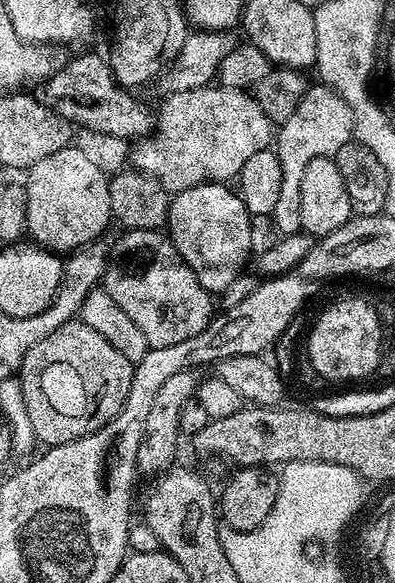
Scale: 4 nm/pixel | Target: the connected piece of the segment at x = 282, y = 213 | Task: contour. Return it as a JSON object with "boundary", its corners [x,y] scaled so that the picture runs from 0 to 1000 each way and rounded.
{"boundary":[[[813,142],[787,144],[759,184],[739,190],[739,199],[701,223],[699,261],[709,273],[709,290],[719,293],[719,314],[709,314],[709,341],[689,367],[689,381],[706,401],[762,400],[759,321],[770,314],[770,293],[803,269],[843,269],[871,245],[896,232],[896,192],[863,163]]]}

